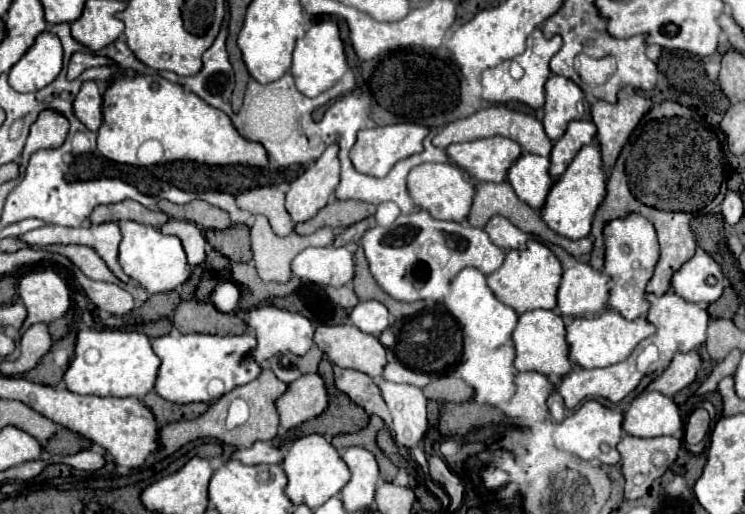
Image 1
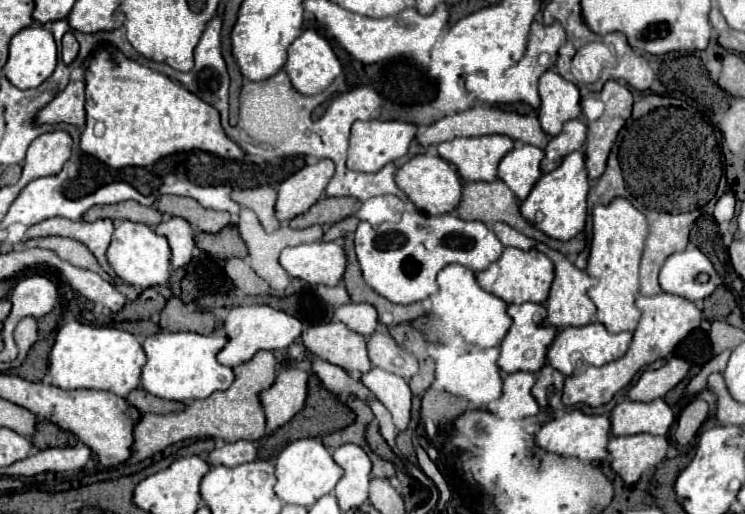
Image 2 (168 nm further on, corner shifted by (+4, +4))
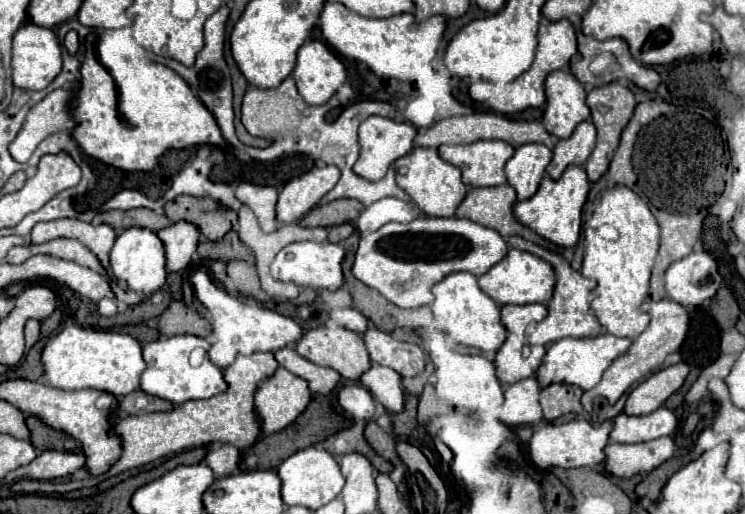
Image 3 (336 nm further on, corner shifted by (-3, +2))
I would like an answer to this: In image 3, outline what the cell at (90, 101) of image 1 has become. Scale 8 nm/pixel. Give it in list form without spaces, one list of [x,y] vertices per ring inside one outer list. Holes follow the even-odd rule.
[[[57,89],[29,109],[23,127],[19,129],[17,137],[9,143],[9,153],[17,163],[27,163],[35,147],[45,137],[57,131],[71,131],[75,127],[73,117],[69,115],[71,99],[73,91]]]

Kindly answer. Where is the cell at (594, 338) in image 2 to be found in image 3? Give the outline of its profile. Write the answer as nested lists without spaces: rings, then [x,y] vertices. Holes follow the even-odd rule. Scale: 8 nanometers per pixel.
[[[609,333],[593,339],[561,339],[551,347],[547,347],[543,363],[535,375],[537,383],[541,387],[549,387],[553,383],[565,383],[565,385],[577,385],[581,389],[591,389],[601,381],[601,375],[613,363],[613,359],[623,355],[629,349],[629,345],[631,345],[629,339],[621,339]]]

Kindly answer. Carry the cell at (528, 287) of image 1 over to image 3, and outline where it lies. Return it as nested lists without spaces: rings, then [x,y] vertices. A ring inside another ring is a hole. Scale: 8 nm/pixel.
[[[509,249],[509,253],[497,265],[493,265],[485,275],[479,277],[479,287],[501,307],[503,305],[527,305],[527,303],[547,305],[553,295],[555,273],[547,261],[527,251]]]

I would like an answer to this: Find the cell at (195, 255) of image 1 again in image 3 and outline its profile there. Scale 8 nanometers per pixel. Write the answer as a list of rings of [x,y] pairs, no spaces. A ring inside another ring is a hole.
[[[187,221],[173,223],[165,229],[161,229],[159,239],[165,239],[165,259],[167,259],[167,271],[181,271],[191,263],[191,257],[197,249],[199,231]]]

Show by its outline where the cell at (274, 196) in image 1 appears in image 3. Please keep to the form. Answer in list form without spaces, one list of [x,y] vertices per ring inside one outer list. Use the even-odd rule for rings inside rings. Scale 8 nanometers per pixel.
[[[239,183],[235,197],[249,205],[249,209],[257,215],[259,225],[263,231],[271,233],[279,227],[275,219],[275,205],[277,205],[279,192],[276,187],[253,185],[253,183]]]

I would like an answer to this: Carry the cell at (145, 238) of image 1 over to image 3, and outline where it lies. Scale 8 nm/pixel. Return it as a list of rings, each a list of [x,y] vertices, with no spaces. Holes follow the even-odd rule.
[[[129,227],[125,229],[111,253],[109,253],[109,261],[111,261],[111,271],[117,279],[125,281],[127,287],[135,293],[145,293],[151,295],[157,289],[161,289],[165,285],[165,277],[167,277],[167,269],[165,269],[165,247],[161,243],[161,239],[157,237],[157,233],[149,231],[149,229],[141,229],[141,227]]]

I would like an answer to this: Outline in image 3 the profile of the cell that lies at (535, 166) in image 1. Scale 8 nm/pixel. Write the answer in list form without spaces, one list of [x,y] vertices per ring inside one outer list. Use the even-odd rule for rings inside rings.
[[[529,143],[515,149],[513,157],[505,165],[505,175],[509,185],[517,191],[519,201],[529,199],[537,191],[551,157],[551,149],[539,143]]]

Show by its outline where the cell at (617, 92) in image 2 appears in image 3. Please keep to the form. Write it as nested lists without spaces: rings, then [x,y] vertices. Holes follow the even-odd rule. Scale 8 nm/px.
[[[613,81],[613,83],[609,83],[609,85],[595,87],[593,91],[589,91],[589,93],[587,93],[587,105],[589,105],[589,109],[591,109],[591,119],[593,119],[595,127],[597,127],[597,145],[595,145],[593,153],[589,155],[589,159],[587,159],[587,163],[585,163],[585,171],[587,171],[589,181],[595,183],[595,181],[607,171],[607,167],[609,167],[609,163],[611,163],[611,157],[613,157],[613,153],[615,153],[615,149],[617,149],[621,131],[623,131],[625,125],[629,123],[629,119],[631,119],[633,109],[635,109],[637,103],[635,103],[633,93],[631,93],[627,87],[623,87],[623,85],[619,85],[617,81]],[[599,105],[607,107],[607,111],[605,111],[605,113],[599,113],[599,109],[597,109]]]

